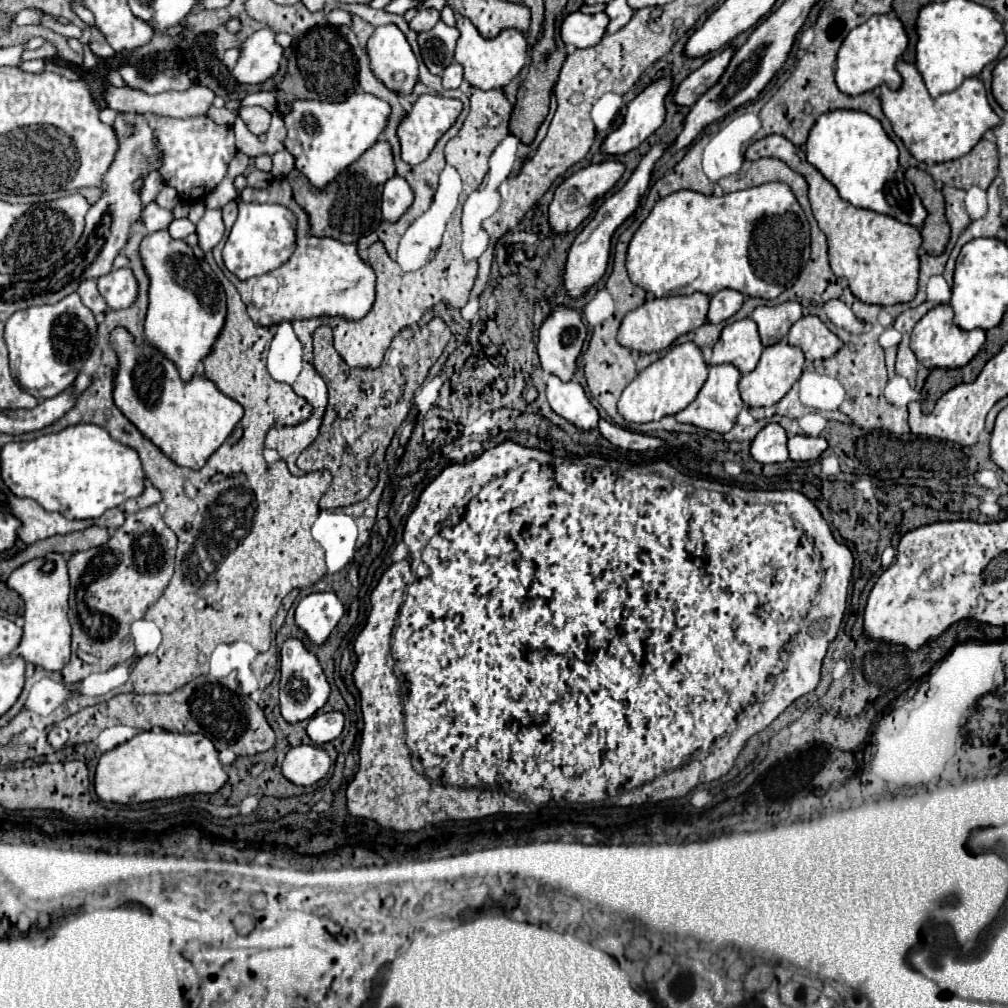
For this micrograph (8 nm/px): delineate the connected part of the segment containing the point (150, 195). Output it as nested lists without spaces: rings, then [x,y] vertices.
[[[148,172],[148,178],[146,178],[146,184],[144,184],[144,192],[142,192],[142,202],[144,204],[150,204],[152,200],[154,200],[154,196],[162,190],[162,186],[164,186],[164,180],[162,180],[162,176],[158,174],[158,172]]]

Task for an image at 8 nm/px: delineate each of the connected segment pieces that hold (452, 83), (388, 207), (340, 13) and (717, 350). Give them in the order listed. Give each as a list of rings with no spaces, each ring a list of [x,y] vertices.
[[[452,62],[444,74],[442,74],[444,88],[460,88],[462,86],[462,66],[458,62]]]
[[[394,176],[394,180],[386,182],[384,194],[382,194],[382,216],[388,222],[398,222],[402,218],[402,214],[412,206],[414,202],[414,194],[410,184],[400,178]]]
[[[334,9],[327,15],[327,24],[332,26],[350,26],[350,14],[344,10]]]
[[[744,318],[722,330],[718,342],[714,344],[710,364],[734,364],[742,374],[748,374],[756,368],[762,350],[764,346],[758,336],[758,326],[752,318]]]

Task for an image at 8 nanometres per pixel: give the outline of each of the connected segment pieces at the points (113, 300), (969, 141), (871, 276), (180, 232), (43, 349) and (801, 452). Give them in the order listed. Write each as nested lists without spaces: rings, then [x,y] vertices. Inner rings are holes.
[[[120,268],[98,278],[98,290],[112,310],[122,310],[136,302],[138,280],[130,268]]]
[[[898,62],[896,68],[904,80],[902,88],[890,90],[888,86],[882,86],[880,102],[896,136],[902,138],[904,146],[918,162],[940,164],[956,160],[968,154],[980,142],[986,130],[1000,124],[1000,118],[988,104],[986,90],[980,78],[966,78],[954,92],[942,94],[940,98],[930,98],[924,80],[914,64]]]
[[[772,134],[748,146],[744,158],[760,160],[760,158],[778,158],[794,172],[802,174],[810,186],[810,204],[814,218],[820,230],[828,240],[828,256],[830,268],[838,278],[846,278],[852,294],[864,304],[892,306],[900,302],[910,302],[916,296],[918,288],[918,248],[922,244],[922,236],[918,228],[910,228],[886,214],[878,214],[872,210],[856,208],[844,202],[836,188],[806,160],[802,148],[788,142],[784,136]]]
[[[182,218],[182,220],[172,220],[168,232],[170,236],[174,236],[176,240],[184,240],[188,234],[192,234],[196,230],[196,226],[188,220],[188,218]]]
[[[74,292],[58,304],[32,306],[14,312],[4,328],[4,340],[10,352],[10,370],[16,382],[34,398],[54,398],[70,388],[80,374],[82,362],[88,360],[96,338],[96,320],[90,308]]]
[[[792,436],[788,438],[788,452],[792,460],[816,460],[824,450],[828,448],[828,442],[822,436]]]

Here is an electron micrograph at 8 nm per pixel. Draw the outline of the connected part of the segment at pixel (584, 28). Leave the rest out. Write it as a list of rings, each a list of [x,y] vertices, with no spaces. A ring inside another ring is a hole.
[[[572,12],[564,18],[560,36],[564,44],[572,44],[574,48],[590,48],[604,38],[608,22],[610,18],[604,12],[600,14]]]

